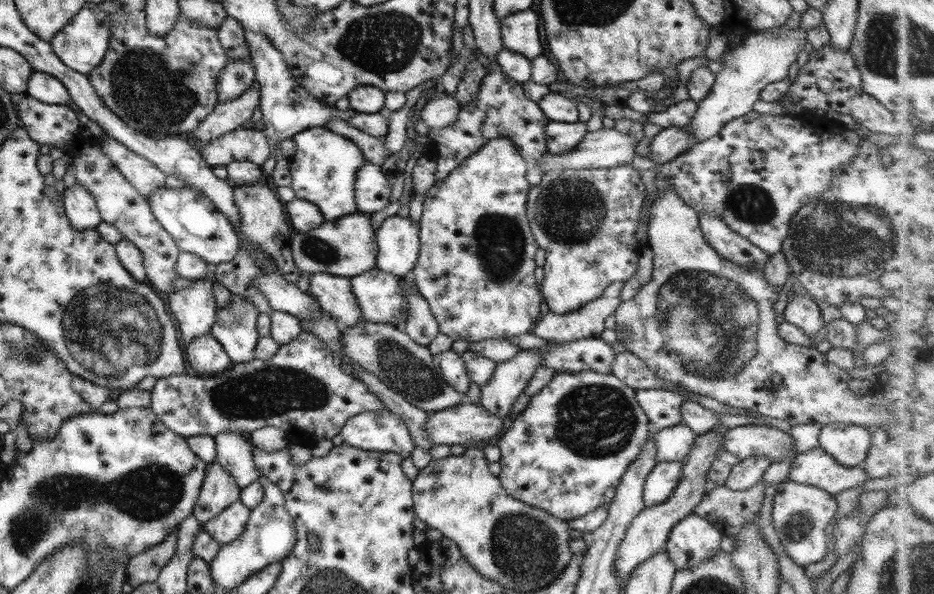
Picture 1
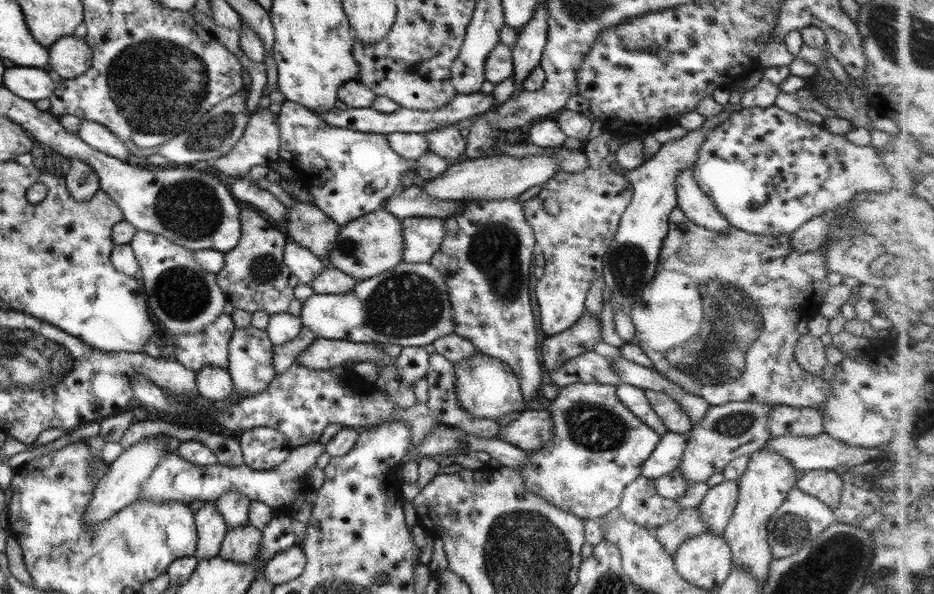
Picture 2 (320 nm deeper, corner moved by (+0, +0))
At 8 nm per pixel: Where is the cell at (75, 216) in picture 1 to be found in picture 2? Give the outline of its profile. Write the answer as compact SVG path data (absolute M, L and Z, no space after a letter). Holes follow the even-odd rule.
M76 158L65 160L69 161L69 170L62 176L62 179L65 181L69 194L73 200L87 200L99 189L95 171L82 160Z

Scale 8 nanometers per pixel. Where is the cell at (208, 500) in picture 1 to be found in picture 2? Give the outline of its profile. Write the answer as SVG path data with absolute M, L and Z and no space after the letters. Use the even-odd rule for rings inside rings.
M213 501L194 512L194 525L197 535L195 559L201 561L217 557L227 528Z

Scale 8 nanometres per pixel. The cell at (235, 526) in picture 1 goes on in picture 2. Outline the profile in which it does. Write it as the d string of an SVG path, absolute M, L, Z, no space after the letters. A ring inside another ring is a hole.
M246 524L239 528L227 528L218 556L237 565L247 565L257 559L262 532Z

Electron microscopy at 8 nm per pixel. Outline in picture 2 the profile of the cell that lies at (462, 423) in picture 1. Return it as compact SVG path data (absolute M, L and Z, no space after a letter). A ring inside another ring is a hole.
M523 410L516 420L505 427L499 427L497 439L506 440L519 450L531 453L549 442L553 432L549 412L544 410Z

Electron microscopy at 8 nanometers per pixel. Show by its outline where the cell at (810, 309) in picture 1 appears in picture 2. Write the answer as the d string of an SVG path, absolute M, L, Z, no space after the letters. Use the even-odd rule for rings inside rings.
M805 333L794 347L795 363L805 372L820 376L823 368L829 366L825 359L825 342L821 338Z

